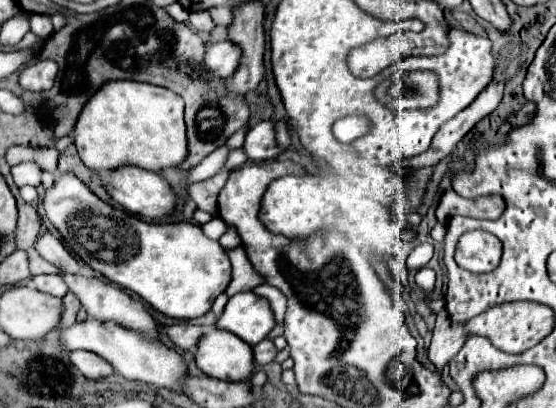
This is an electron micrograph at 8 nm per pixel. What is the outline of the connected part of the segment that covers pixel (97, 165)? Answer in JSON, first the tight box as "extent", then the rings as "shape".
{"extent":[73,81,187,171],"shape":[[[125,81],[105,83],[81,109],[75,123],[73,143],[81,161],[93,171],[111,171],[121,165],[159,171],[177,167],[187,157],[187,137],[183,121],[183,99],[165,87]]]}

